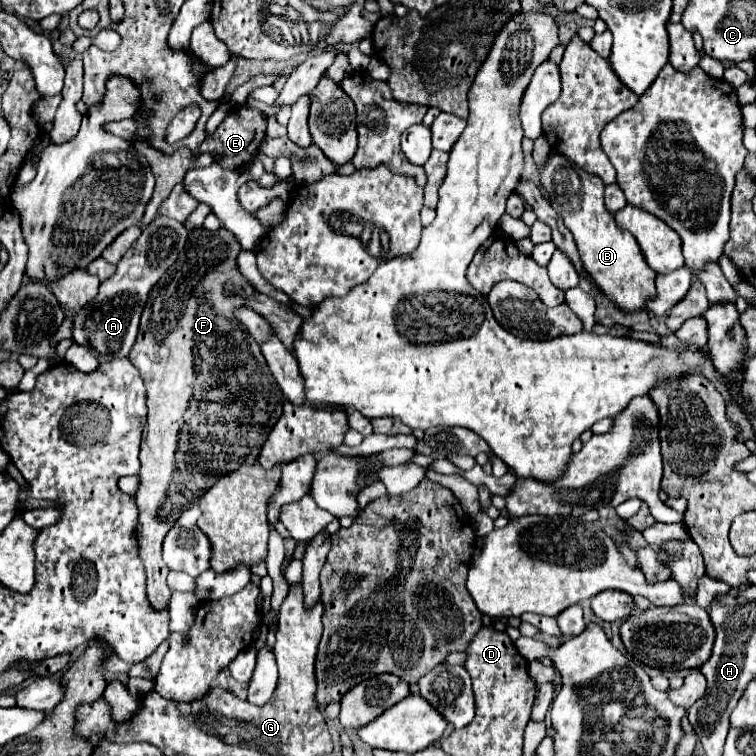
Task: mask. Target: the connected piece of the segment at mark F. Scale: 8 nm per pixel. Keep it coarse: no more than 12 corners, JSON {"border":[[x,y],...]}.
{"border":[[224,227],[192,231],[128,355],[148,395],[136,539],[256,463],[284,395],[232,313]]}

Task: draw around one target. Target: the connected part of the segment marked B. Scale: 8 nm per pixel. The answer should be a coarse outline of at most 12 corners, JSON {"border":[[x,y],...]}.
{"border":[[552,153],[540,181],[584,271],[626,313],[656,273],[606,211],[602,179]]}

